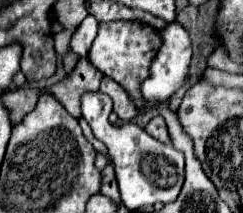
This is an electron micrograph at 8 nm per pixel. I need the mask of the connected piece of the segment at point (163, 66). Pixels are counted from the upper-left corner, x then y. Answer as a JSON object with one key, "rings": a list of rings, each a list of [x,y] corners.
{"rings":[[[171,22],[161,36],[163,44],[155,64],[151,64],[151,76],[141,84],[141,93],[147,102],[167,101],[189,76],[191,40],[185,28],[177,22]]]}

